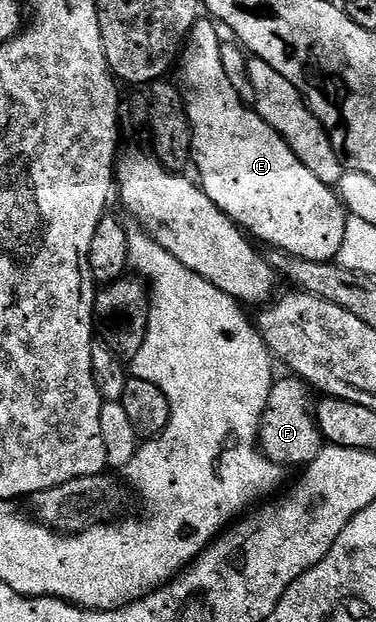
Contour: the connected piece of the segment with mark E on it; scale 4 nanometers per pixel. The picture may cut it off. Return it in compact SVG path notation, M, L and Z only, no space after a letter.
M201 16L194 24L189 33L188 38L185 39L183 49L179 55L179 68L181 66L181 78L179 77L179 85L181 87L181 96L185 100L185 110L189 113L189 123L193 125L193 157L192 161L197 162L197 174L199 185L204 190L205 195L211 199L217 207L224 212L227 217L233 222L236 222L242 230L248 232L254 239L263 238L270 242L273 248L286 254L293 254L297 258L306 258L307 260L315 260L316 262L331 262L336 259L339 248L343 244L343 236L345 235L345 220L347 211L338 195L335 193L334 187L324 186L317 177L315 177L310 170L295 156L295 152L288 144L282 140L280 134L276 134L273 129L262 120L261 115L257 113L252 105L245 106L242 91L235 89L231 80L228 79L227 72L223 68L223 59L220 56L220 48L223 43L222 36L217 35L219 26L212 17Z

